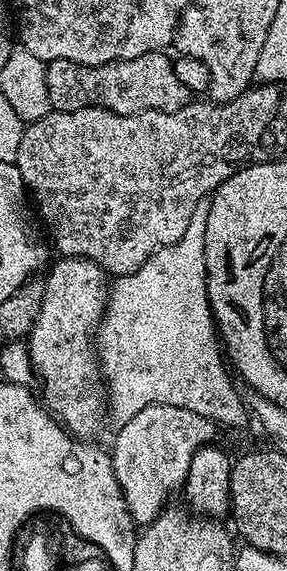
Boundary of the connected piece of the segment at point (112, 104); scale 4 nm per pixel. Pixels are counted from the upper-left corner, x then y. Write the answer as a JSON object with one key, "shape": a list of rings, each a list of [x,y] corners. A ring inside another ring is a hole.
{"shape":[[[165,52],[140,55],[136,59],[124,59],[113,61],[103,65],[81,65],[72,63],[68,59],[56,59],[46,66],[46,78],[48,79],[48,99],[51,110],[59,113],[68,111],[80,111],[81,109],[107,109],[113,113],[143,113],[149,109],[175,113],[177,109],[183,109],[190,104],[192,94],[180,83],[174,70],[174,61],[166,58]]]}

